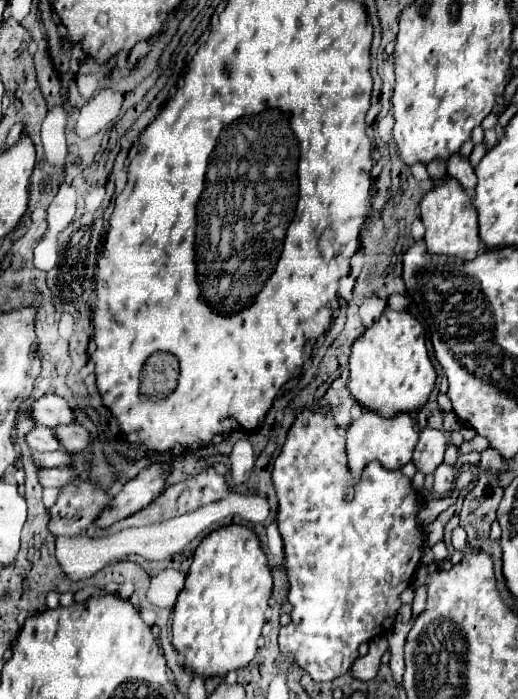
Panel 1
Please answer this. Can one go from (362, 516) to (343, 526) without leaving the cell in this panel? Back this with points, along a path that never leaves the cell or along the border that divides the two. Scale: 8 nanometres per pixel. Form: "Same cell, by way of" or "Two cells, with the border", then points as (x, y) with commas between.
Same cell, by way of (347, 511)

